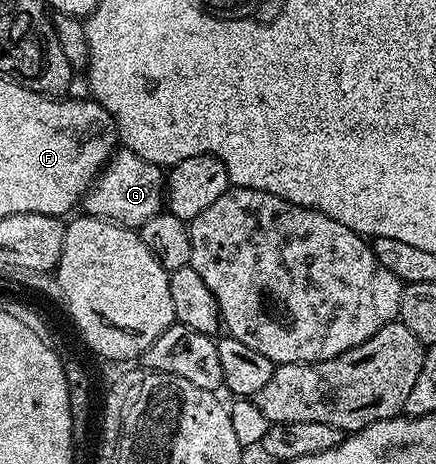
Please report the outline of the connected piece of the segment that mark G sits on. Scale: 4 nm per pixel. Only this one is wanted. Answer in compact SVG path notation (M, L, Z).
M115 150L109 163L102 168L94 184L83 195L81 206L85 214L94 215L97 219L109 219L111 223L120 223L123 227L137 228L163 210L163 168L144 161L131 151Z

